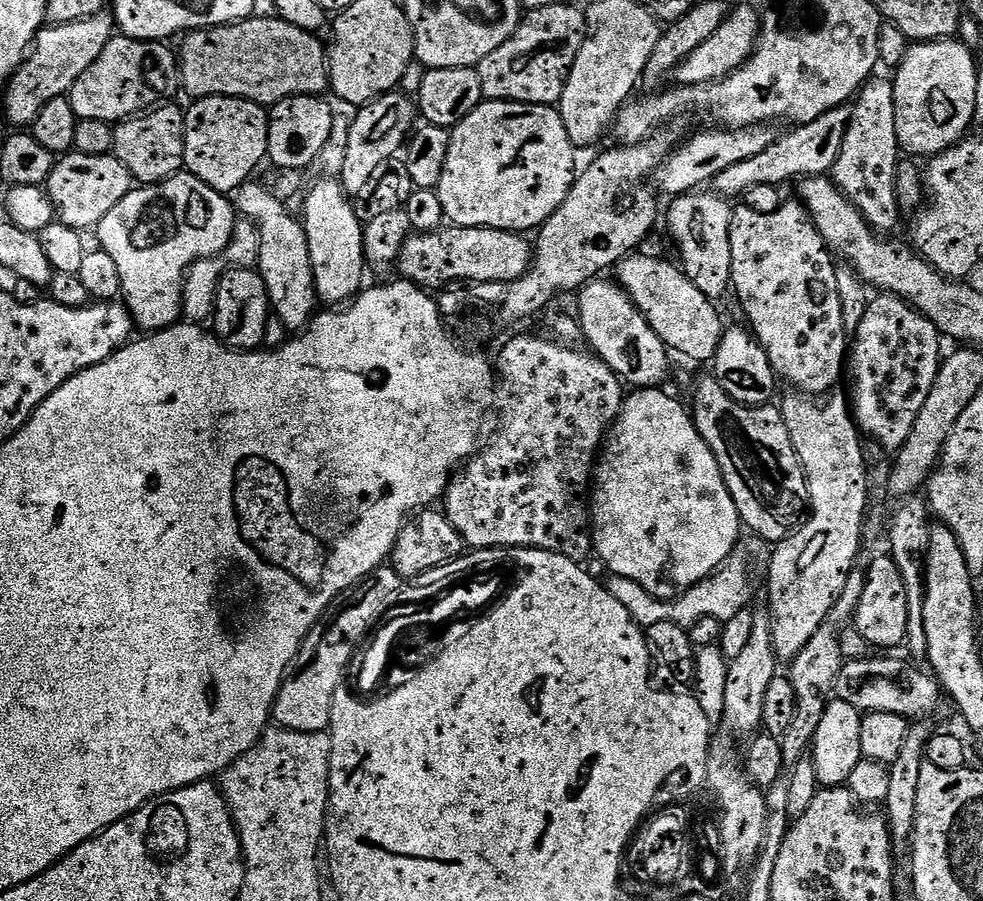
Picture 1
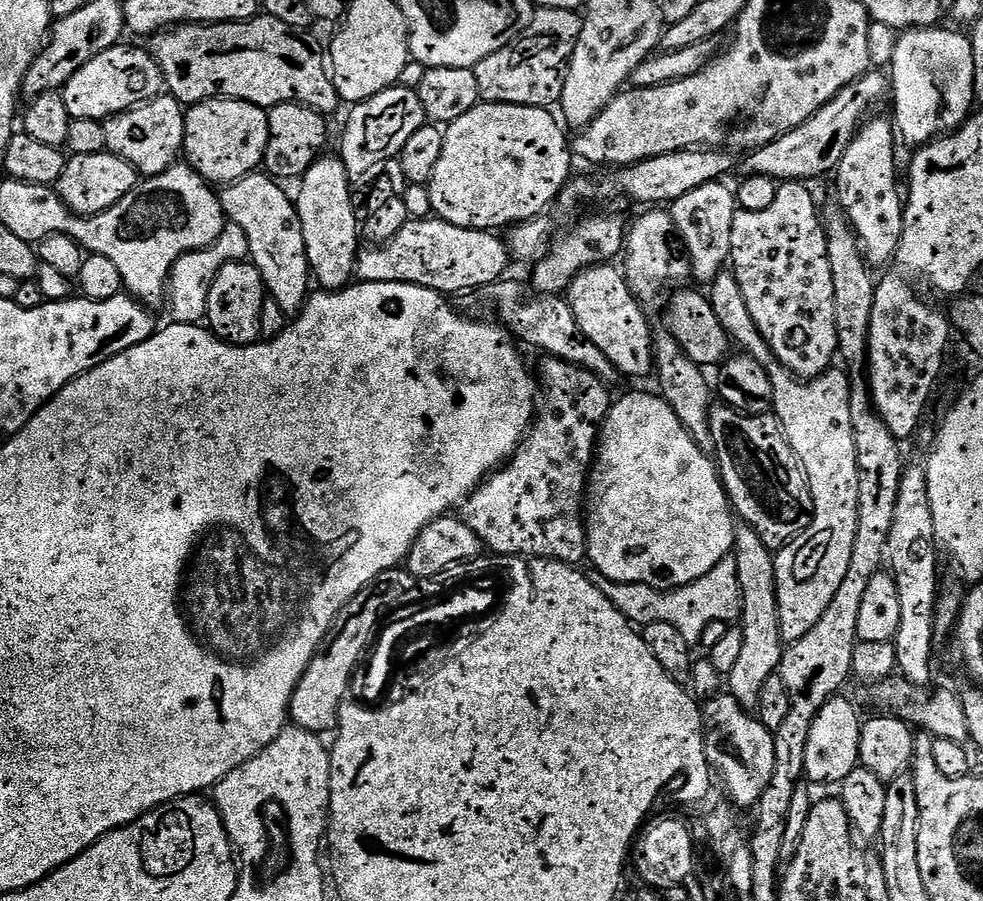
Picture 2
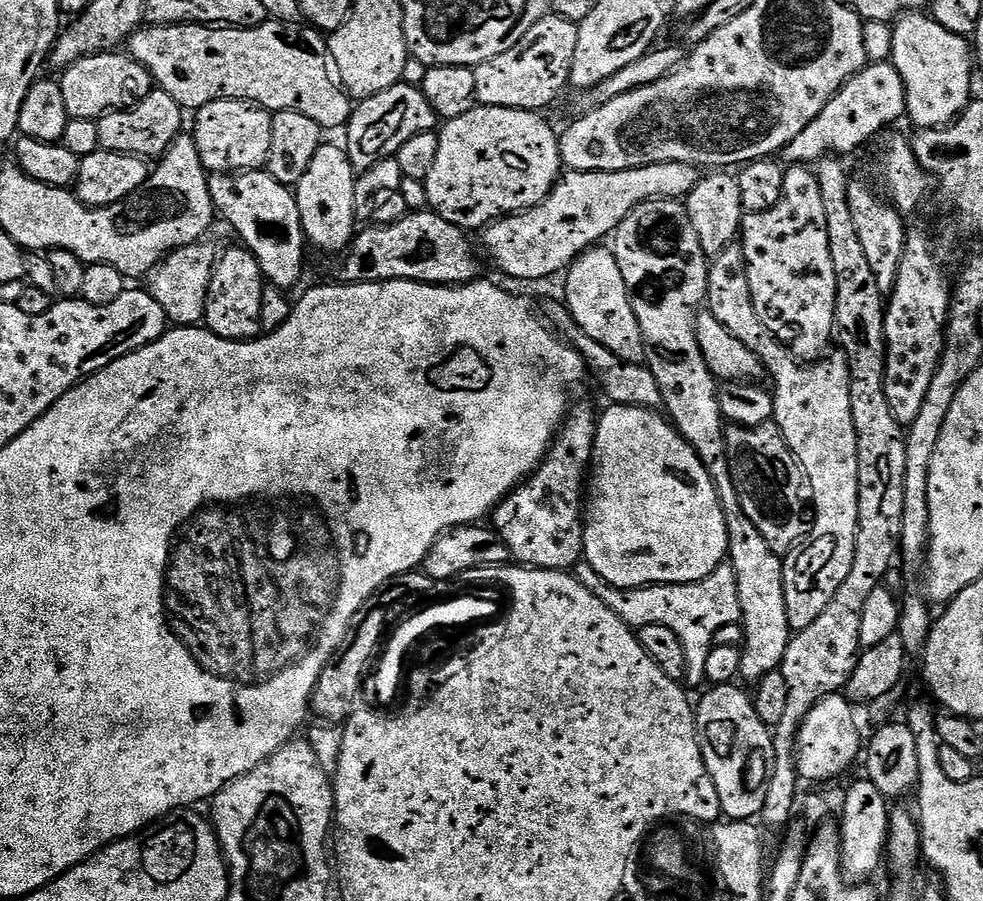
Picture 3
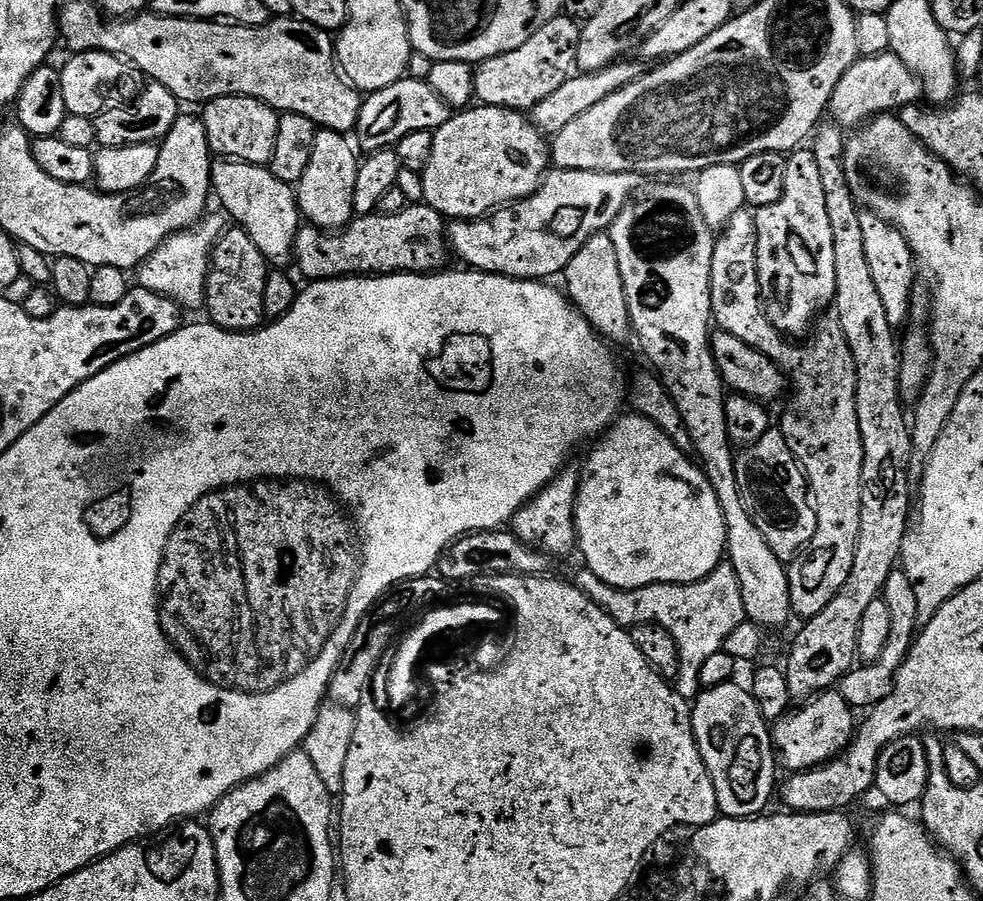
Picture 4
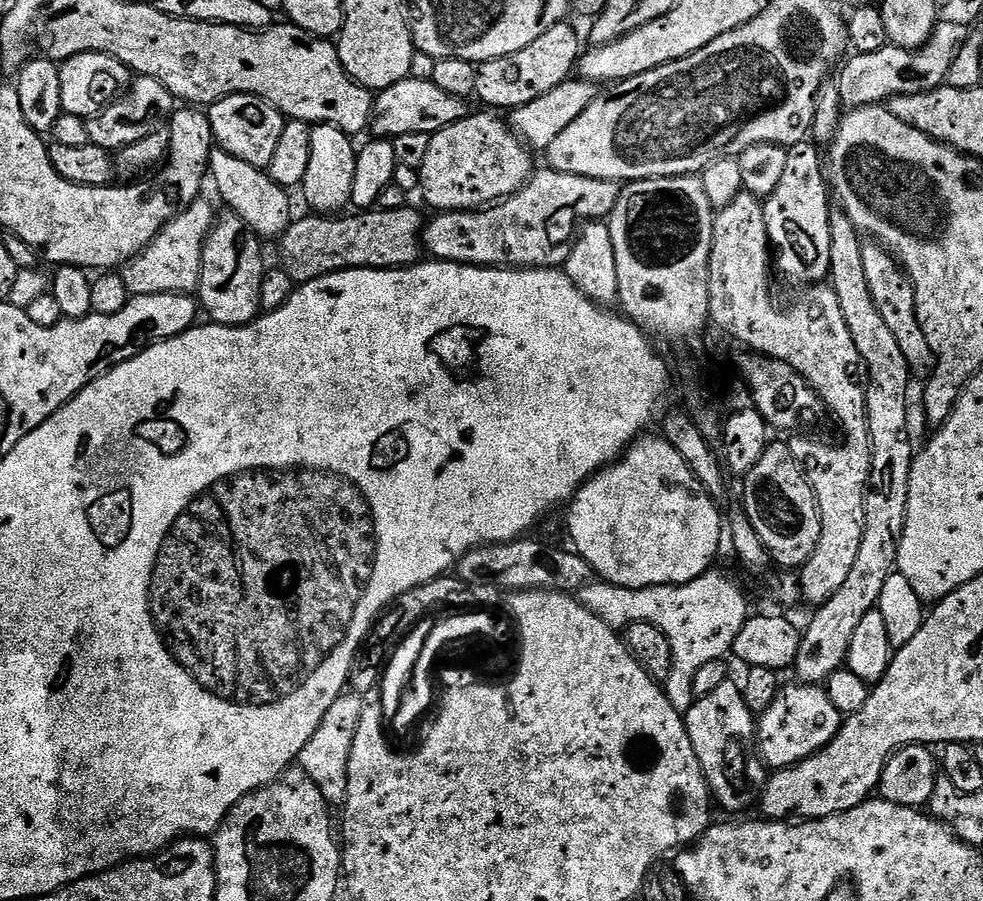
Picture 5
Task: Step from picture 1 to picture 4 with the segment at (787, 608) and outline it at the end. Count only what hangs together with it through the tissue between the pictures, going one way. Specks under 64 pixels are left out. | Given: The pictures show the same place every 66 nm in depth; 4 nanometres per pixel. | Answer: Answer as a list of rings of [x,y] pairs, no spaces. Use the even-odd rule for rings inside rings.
[[[741,210],[730,218],[725,228],[719,229],[714,246],[714,262],[710,262],[710,302],[715,327],[726,334],[734,334],[738,342],[746,342],[746,346],[754,346],[754,350],[766,354],[766,358],[773,360],[784,371],[791,391],[792,388],[796,391],[796,397],[792,400],[792,412],[781,418],[778,431],[784,435],[790,450],[804,470],[818,518],[818,530],[814,538],[808,547],[787,565],[793,617],[801,616],[801,621],[807,622],[822,610],[826,610],[826,606],[830,606],[830,598],[834,598],[834,594],[842,590],[846,578],[850,578],[850,566],[854,566],[854,550],[860,525],[864,457],[862,430],[858,430],[854,354],[850,350],[850,342],[846,342],[846,334],[842,330],[840,320],[834,314],[821,315],[803,342],[793,342],[786,338],[784,333],[779,332],[766,318],[764,305],[760,303],[760,283],[756,270],[756,218],[751,211]]]

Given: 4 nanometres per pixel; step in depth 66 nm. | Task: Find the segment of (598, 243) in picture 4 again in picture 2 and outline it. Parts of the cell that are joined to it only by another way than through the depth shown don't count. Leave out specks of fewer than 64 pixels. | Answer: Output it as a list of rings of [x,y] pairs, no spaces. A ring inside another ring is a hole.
[[[601,263],[579,272],[566,291],[566,299],[582,332],[606,354],[621,377],[651,377],[654,372],[654,331],[644,317],[641,301],[628,284],[627,275],[614,267],[611,263]]]

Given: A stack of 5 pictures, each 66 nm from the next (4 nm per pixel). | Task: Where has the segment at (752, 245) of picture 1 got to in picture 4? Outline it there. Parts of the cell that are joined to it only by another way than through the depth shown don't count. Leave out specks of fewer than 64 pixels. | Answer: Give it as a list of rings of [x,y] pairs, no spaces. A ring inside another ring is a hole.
[[[801,146],[786,156],[786,186],[782,198],[774,206],[755,209],[756,218],[756,270],[760,283],[760,303],[774,327],[788,338],[809,335],[814,321],[824,308],[836,298],[834,278],[834,237],[830,231],[830,218],[826,215],[826,194],[822,191],[822,173],[818,171],[818,158],[811,147]]]

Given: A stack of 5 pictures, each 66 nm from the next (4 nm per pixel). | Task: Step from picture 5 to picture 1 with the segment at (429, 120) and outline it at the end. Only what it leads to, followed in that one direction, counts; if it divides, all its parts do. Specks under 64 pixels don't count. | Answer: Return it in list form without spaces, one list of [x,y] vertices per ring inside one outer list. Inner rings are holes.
[[[393,90],[387,96],[380,96],[369,104],[363,105],[356,117],[351,117],[348,125],[348,145],[346,162],[338,177],[340,184],[349,197],[355,196],[366,186],[377,166],[393,159],[405,147],[406,141],[418,120],[418,108],[413,97],[405,96],[399,90]]]

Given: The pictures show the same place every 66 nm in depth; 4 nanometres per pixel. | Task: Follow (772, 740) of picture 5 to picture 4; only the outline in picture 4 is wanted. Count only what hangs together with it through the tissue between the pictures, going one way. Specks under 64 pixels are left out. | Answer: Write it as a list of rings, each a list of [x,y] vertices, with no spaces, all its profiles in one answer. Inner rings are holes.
[[[838,690],[822,692],[819,696],[807,701],[803,706],[789,711],[787,716],[775,721],[772,728],[772,739],[775,751],[778,753],[779,763],[783,767],[785,764],[789,768],[787,771],[795,774],[806,772],[810,768],[818,768],[830,760],[835,760],[852,743],[854,735],[854,720],[852,724],[852,715],[854,715],[853,707],[844,700],[842,693]]]

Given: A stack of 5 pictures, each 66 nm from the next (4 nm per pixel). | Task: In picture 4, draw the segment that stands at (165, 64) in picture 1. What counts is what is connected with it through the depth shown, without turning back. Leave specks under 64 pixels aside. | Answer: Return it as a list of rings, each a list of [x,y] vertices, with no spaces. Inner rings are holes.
[[[77,52],[67,58],[69,60],[60,68],[60,77],[68,114],[95,118],[106,108],[119,108],[132,103],[146,87],[144,73],[119,56],[111,56],[108,52]]]

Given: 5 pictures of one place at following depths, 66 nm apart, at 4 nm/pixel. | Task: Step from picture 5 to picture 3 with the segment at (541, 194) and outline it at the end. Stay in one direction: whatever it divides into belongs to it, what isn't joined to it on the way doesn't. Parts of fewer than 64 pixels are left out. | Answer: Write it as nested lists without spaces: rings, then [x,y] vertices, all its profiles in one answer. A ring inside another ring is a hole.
[[[662,162],[617,172],[565,171],[553,186],[552,193],[537,208],[527,208],[524,212],[515,212],[512,216],[493,220],[479,233],[480,240],[484,243],[483,255],[488,255],[506,275],[513,276],[516,280],[544,280],[555,272],[563,273],[580,253],[599,245],[603,236],[611,237],[626,214],[630,214],[630,210],[634,210],[639,204],[645,204],[648,200],[680,200],[694,190],[701,178],[701,169],[686,162]]]

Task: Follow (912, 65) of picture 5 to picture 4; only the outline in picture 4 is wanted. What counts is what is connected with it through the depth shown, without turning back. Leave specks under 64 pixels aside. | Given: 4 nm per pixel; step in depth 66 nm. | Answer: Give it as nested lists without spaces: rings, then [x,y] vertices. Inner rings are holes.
[[[891,50],[877,56],[866,56],[854,62],[834,86],[830,116],[844,130],[856,130],[878,116],[899,113],[901,108],[920,104],[924,84]]]

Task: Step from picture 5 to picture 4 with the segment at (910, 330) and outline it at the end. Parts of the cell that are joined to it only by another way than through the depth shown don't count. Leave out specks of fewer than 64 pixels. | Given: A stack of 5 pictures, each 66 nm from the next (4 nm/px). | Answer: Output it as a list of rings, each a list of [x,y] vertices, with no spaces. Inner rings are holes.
[[[861,211],[860,221],[862,222],[862,243],[866,250],[866,263],[870,266],[871,277],[874,278],[874,287],[878,290],[879,297],[882,298],[886,318],[892,329],[903,329],[909,323],[914,303],[912,286],[918,278],[916,261],[912,258],[912,251],[906,238],[902,238],[902,234],[894,226],[878,218],[878,214]]]

